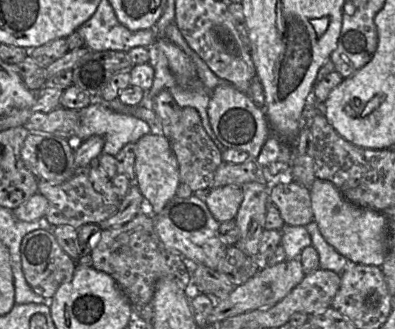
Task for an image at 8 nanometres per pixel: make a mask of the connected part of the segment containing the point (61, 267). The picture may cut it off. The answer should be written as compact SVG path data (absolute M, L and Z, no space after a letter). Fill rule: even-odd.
M38 229L25 235L20 252L27 283L45 299L51 300L61 285L72 280L77 262L61 248L52 230Z

